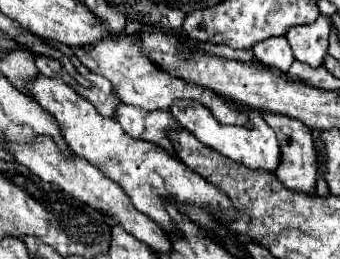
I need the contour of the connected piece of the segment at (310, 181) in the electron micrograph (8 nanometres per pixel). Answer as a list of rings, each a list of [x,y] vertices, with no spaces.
[[[278,113],[264,115],[264,121],[276,131],[280,151],[282,151],[282,163],[280,163],[280,167],[276,171],[276,177],[290,191],[304,191],[306,195],[312,195],[316,191],[316,181],[318,181],[318,171],[316,171],[316,163],[314,163],[316,153],[314,153],[312,131],[304,123],[300,123],[298,119],[284,117],[284,115],[278,115]]]

